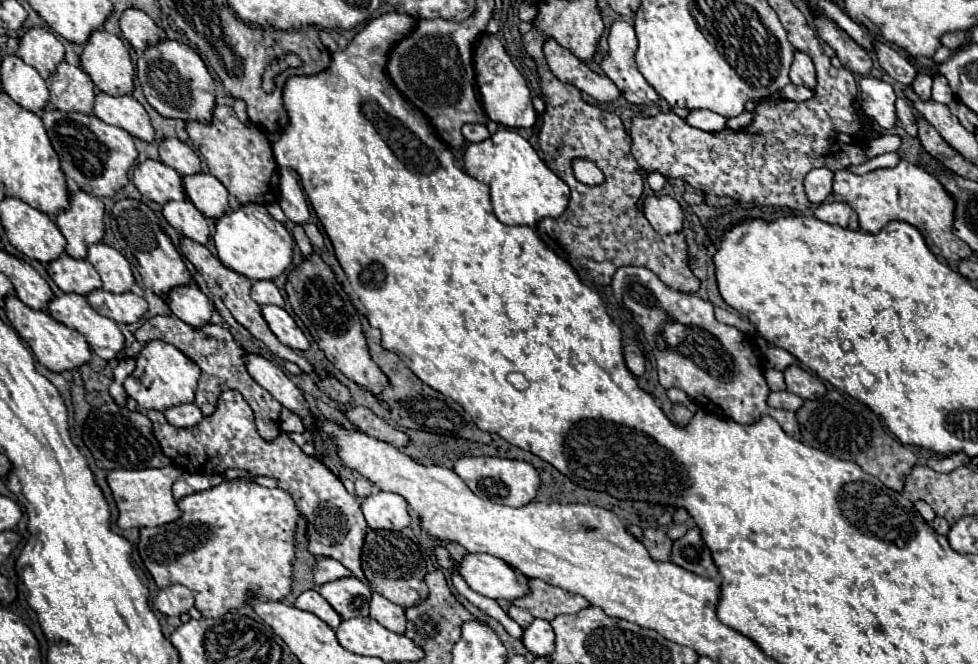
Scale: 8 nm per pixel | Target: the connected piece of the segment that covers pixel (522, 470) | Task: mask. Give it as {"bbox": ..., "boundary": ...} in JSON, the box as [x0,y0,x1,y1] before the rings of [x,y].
{"bbox":[453,456,539,508],"boundary":[[[483,456],[481,458],[459,458],[453,470],[475,496],[483,500],[491,500],[495,504],[503,504],[503,506],[515,506],[515,508],[525,506],[535,498],[535,492],[539,488],[537,470],[531,464],[519,462],[519,460],[483,458]]]}

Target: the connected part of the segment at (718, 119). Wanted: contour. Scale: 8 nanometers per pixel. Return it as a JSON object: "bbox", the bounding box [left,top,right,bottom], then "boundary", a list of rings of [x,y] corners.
{"bbox":[685,110,727,132],"boundary":[[[689,110],[689,114],[685,116],[685,122],[689,126],[701,128],[705,132],[717,132],[727,126],[727,118],[711,112],[711,110]]]}

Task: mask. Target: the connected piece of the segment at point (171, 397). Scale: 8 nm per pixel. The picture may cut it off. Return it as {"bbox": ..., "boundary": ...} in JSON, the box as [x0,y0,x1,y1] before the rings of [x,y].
{"bbox":[125,340,201,410],"boundary":[[[149,340],[135,356],[135,370],[125,380],[125,392],[137,400],[141,408],[167,410],[169,406],[195,400],[195,388],[201,376],[201,368],[187,358],[179,348],[163,340]]]}

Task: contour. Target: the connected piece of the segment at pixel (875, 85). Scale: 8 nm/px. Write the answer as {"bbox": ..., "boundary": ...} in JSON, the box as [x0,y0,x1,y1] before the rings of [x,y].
{"bbox":[859,74,897,128],"boundary":[[[867,74],[859,82],[859,90],[865,114],[875,122],[879,122],[879,126],[893,128],[897,116],[895,116],[895,92],[891,84]]]}

